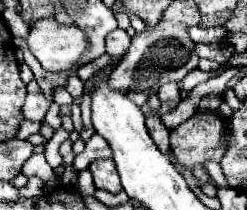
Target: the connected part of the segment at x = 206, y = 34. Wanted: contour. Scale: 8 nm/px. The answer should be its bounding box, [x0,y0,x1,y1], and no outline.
[187,26,227,43]

